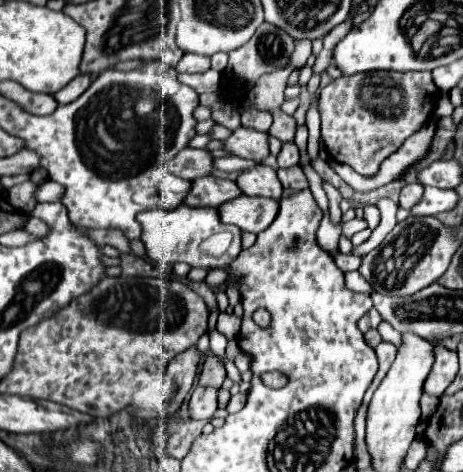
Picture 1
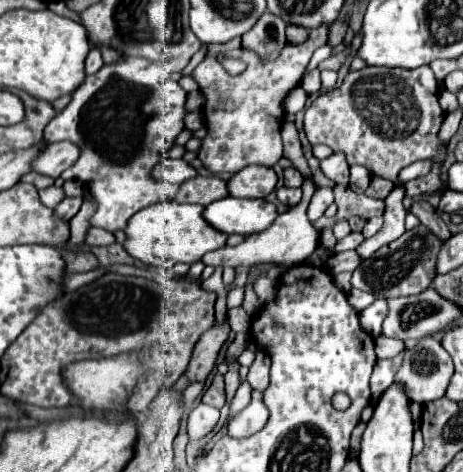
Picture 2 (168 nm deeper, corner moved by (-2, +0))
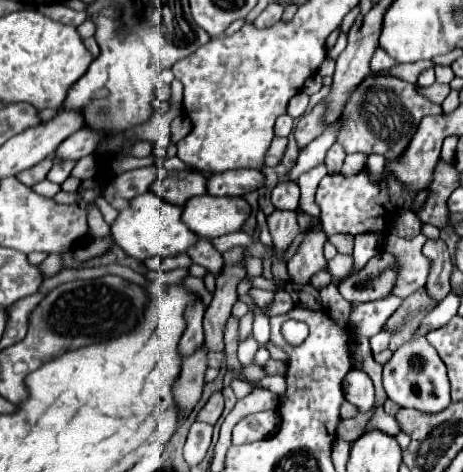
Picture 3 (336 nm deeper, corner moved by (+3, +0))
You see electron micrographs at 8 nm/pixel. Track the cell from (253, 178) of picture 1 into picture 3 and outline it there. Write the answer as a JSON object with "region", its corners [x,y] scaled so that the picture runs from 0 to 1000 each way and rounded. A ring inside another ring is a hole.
{"region":[[[503,358],[451,375],[451,413],[529,413],[568,396],[572,371],[559,358]]]}

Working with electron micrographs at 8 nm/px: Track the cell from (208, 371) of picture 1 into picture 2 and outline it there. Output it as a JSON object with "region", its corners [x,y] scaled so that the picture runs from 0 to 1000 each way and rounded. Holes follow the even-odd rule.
{"region":[[[471,790],[458,807],[458,816],[441,828],[436,837],[436,854],[445,858],[458,858],[467,867],[479,867],[484,854],[488,854],[488,837],[484,837],[484,799]]]}

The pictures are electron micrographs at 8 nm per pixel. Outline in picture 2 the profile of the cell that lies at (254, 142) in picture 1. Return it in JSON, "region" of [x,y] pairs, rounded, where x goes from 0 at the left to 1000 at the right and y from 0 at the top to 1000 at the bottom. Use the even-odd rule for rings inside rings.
{"region":[[[695,49],[665,66],[665,83],[652,91],[618,91],[605,117],[587,129],[566,125],[553,108],[505,104],[488,108],[488,121],[523,125],[536,142],[527,155],[501,163],[471,133],[462,112],[445,112],[436,133],[415,150],[428,189],[445,206],[441,252],[445,252],[445,290],[428,316],[428,337],[458,367],[514,367],[536,350],[575,350],[592,354],[609,333],[609,294],[605,269],[613,256],[609,214],[613,206],[648,180],[648,167],[670,133],[674,112],[708,91],[713,49]]]}

